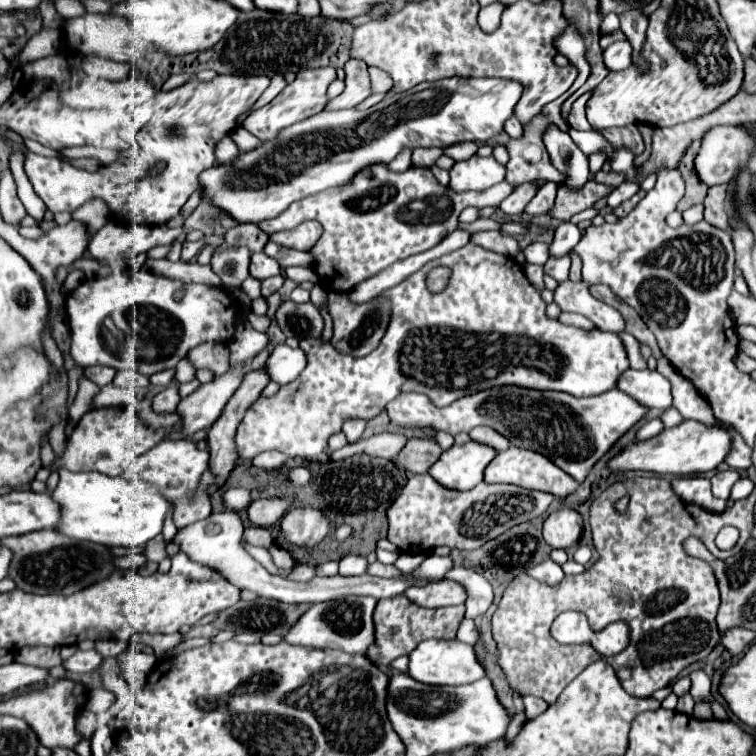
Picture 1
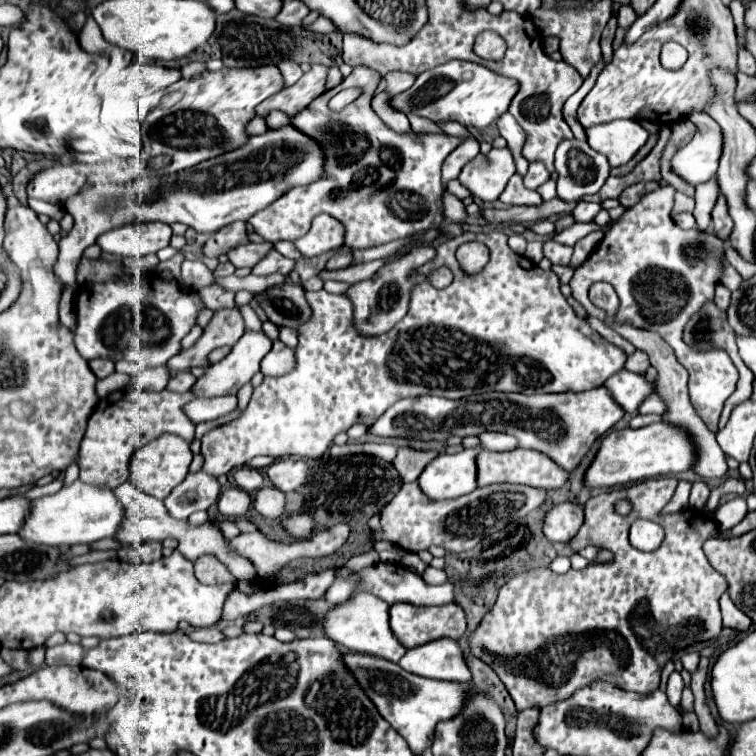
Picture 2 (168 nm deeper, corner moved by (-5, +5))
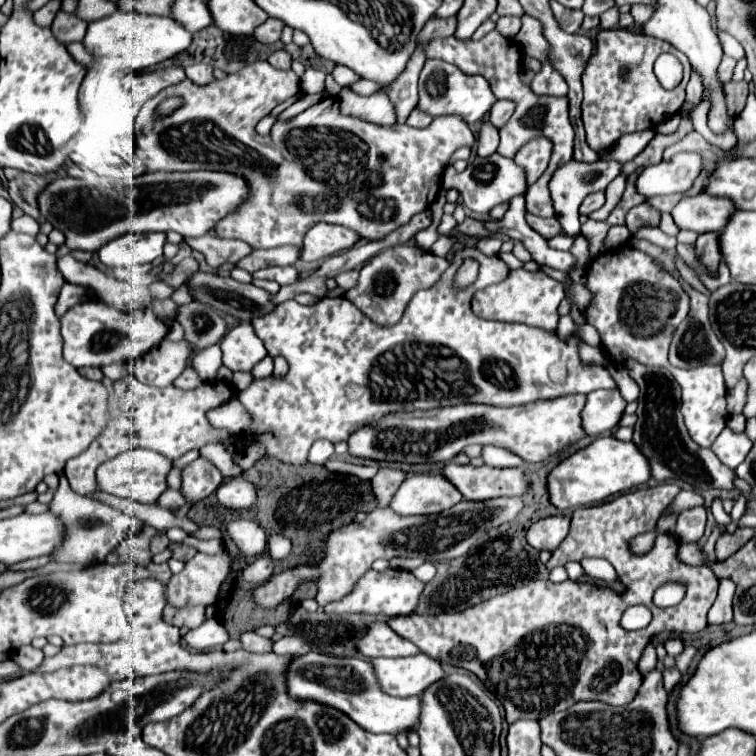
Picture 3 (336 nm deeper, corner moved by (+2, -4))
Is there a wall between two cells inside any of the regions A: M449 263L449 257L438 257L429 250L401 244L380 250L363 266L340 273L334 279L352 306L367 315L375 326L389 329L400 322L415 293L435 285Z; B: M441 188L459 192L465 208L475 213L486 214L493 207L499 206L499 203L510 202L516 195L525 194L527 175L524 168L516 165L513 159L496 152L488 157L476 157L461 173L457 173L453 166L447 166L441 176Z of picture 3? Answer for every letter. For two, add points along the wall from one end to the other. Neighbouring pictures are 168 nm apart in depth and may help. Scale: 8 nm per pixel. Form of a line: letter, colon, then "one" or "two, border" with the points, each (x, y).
A: two, border (358, 269), (357, 283), (351, 289), (345, 291)
B: one

